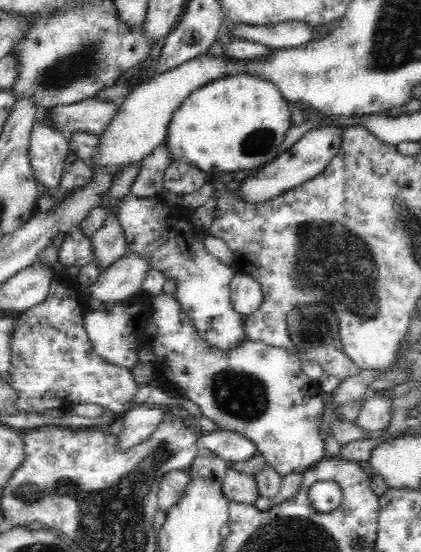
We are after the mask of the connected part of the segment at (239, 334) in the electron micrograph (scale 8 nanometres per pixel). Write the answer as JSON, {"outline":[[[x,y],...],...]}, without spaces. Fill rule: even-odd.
{"outline":[[[130,193],[122,199],[113,199],[109,194],[104,194],[99,210],[106,209],[116,216],[120,230],[124,232],[124,254],[144,256],[148,260],[148,269],[160,270],[164,279],[174,280],[174,297],[202,339],[218,349],[236,349],[246,340],[244,319],[231,304],[229,287],[236,270],[208,253],[203,242],[204,235],[197,232],[192,222],[192,209],[183,205],[170,206],[159,195],[139,198]],[[178,235],[182,235],[182,239],[178,239]]]}

